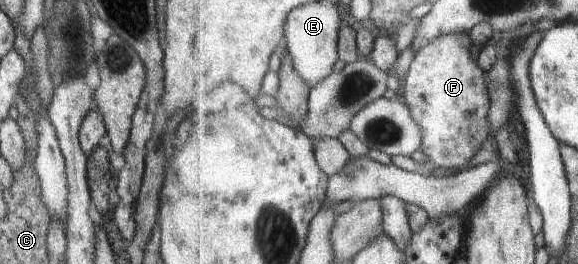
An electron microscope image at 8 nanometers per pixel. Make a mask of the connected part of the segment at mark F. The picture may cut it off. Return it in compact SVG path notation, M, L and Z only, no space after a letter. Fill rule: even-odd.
M471 32L445 35L416 53L407 73L404 97L415 121L423 129L422 151L427 157L427 165L460 171L483 149L485 141L491 137L492 98L487 85L487 72L477 61L478 46L470 36Z

